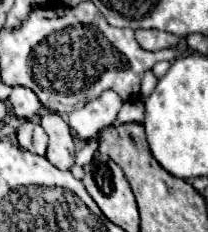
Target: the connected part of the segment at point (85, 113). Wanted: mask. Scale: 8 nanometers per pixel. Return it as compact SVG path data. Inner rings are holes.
M105 91L99 99L93 99L83 109L73 111L67 121L73 139L89 141L97 133L101 133L115 121L121 105L123 99L119 99L115 91Z

